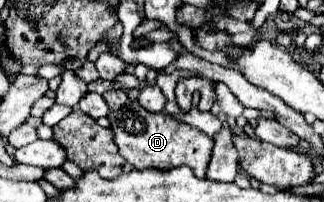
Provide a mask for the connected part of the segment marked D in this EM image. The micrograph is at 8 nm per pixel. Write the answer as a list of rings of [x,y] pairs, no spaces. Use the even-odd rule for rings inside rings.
[[[113,90],[113,92],[105,92],[103,94],[107,106],[109,106],[109,122],[111,122],[111,130],[113,130],[113,140],[115,144],[119,146],[119,154],[137,170],[145,170],[145,168],[159,168],[159,170],[169,170],[173,166],[189,166],[193,170],[193,174],[197,178],[205,178],[205,172],[207,172],[207,164],[209,164],[209,158],[211,158],[211,150],[213,150],[213,140],[165,114],[165,112],[159,112],[159,114],[153,114],[153,112],[147,112],[145,108],[139,106],[137,100],[129,100],[127,92],[121,92],[121,90]]]

